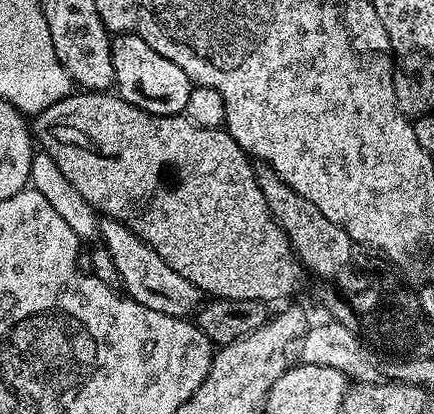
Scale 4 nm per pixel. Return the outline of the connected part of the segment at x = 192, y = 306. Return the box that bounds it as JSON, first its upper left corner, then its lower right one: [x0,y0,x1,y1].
[100,219,202,319]

